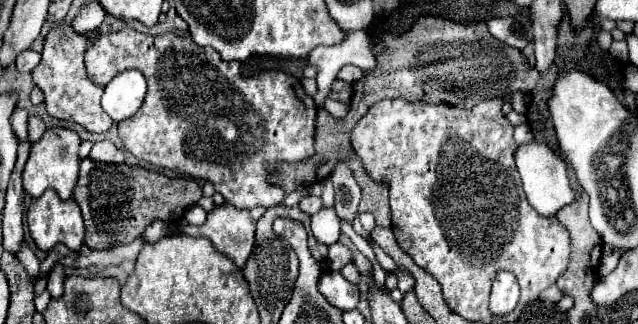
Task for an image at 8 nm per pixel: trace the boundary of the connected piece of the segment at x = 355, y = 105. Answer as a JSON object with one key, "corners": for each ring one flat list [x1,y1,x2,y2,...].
{"corners":[[420,17,414,27,402,35,392,35,392,33,384,33,382,35,384,43,386,43,386,53,380,55,376,61,376,69,374,71,366,71,364,77,360,81,354,83,354,97,350,103,350,111,344,119,334,119,326,109,318,109,318,119,316,119,314,147,316,155,314,155,314,163,310,165,310,159,302,162,300,165,300,173,298,176,299,162,296,163,279,163,278,172,269,177,269,183,280,185,286,191,291,193,300,184,315,183,319,179,324,179,332,173,334,165,338,161,350,161,350,169,354,171,354,177,362,189,362,201,360,201,360,213,372,213,376,219,376,225,380,227,390,227,390,207,388,207,388,185,386,183,376,183,374,179,368,177,368,173,364,171,360,157,356,157,356,151,350,143,350,133,354,129,354,125,358,123,358,119,362,115,368,113,368,109,378,103,380,99,408,99,408,101,426,101,426,103,446,103,446,105,458,105,458,107,474,107,478,101,484,99,492,99,492,97,506,97,514,91,532,91,538,79,538,69,528,65,528,59,524,57,522,51,512,49,504,43,500,43,498,39,494,39,488,29,486,23,474,23,474,25,462,25,450,19,440,19,440,17]]}

